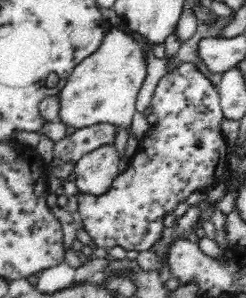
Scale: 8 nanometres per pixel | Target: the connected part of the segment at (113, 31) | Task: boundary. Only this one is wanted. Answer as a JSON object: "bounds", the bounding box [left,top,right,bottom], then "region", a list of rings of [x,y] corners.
{"bounds":[57,26,146,137],"region":[[[110,26],[98,51],[86,56],[86,59],[72,70],[65,86],[59,91],[57,98],[60,123],[75,130],[97,123],[121,125],[128,127],[132,137],[130,121],[136,113],[136,95],[146,75],[145,46],[144,41],[142,48],[140,42],[134,40],[131,35]]]}

